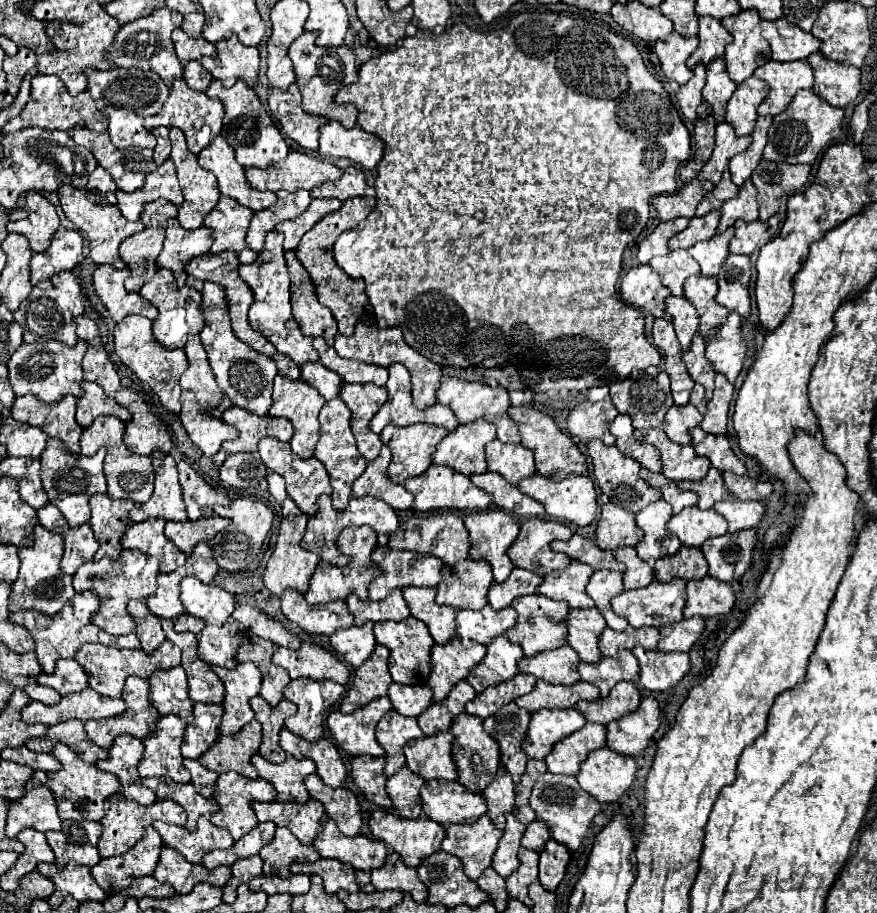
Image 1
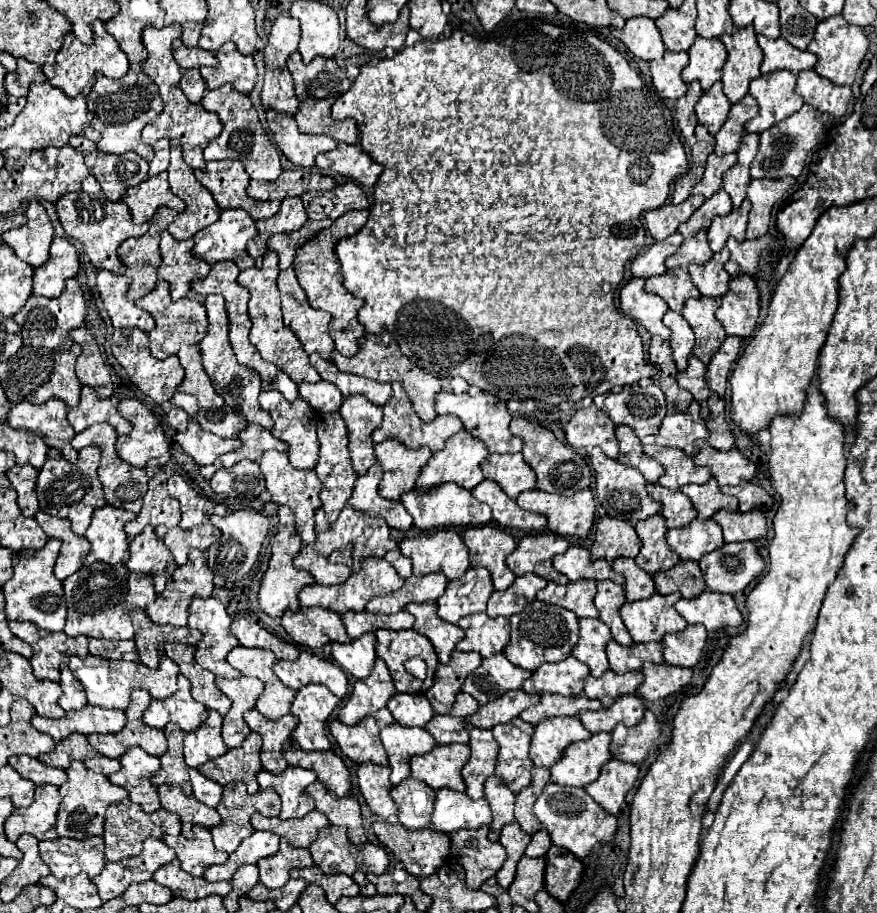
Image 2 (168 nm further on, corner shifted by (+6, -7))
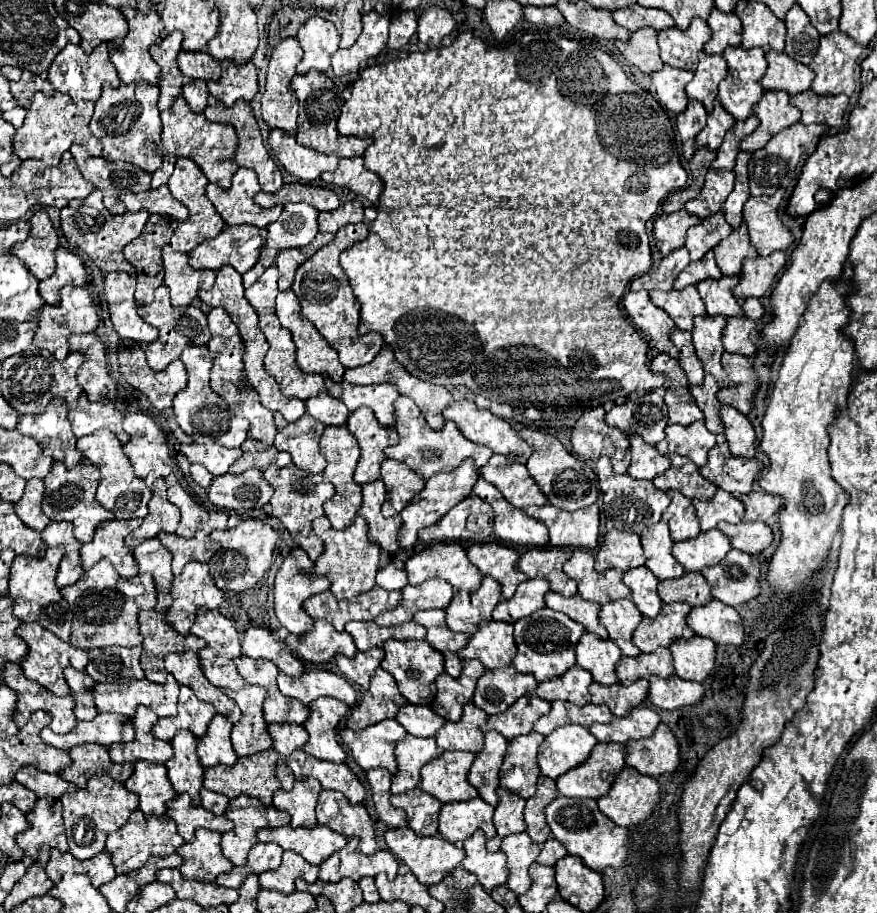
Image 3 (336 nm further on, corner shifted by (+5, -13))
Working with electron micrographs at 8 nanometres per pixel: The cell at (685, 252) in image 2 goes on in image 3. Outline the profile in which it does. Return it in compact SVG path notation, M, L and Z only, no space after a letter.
M709 251L703 259L699 259L699 261L691 261L689 265L687 265L687 269L683 269L679 275L677 275L677 279L675 279L675 283L673 283L673 287L675 289L683 289L683 287L687 287L687 285L697 285L697 281L701 281L701 279L717 279L717 277L721 277L721 271L719 271L719 267L717 267L717 263L715 263L715 259L713 259L713 251Z

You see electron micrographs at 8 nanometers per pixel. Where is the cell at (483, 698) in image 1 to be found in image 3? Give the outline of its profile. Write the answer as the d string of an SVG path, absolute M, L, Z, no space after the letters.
M519 697L505 713L491 715L485 723L485 729L495 729L503 737L513 739L517 735L525 735L533 729L535 721L549 713L551 703L543 701L539 697Z

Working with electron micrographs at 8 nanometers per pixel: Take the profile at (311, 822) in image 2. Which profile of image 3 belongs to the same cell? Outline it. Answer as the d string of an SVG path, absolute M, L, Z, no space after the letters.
M283 825L273 829L261 829L257 837L259 841L273 841L285 851L295 851L313 865L319 865L347 843L343 835L335 833L327 825L317 825L311 829L307 827L293 829L291 825Z

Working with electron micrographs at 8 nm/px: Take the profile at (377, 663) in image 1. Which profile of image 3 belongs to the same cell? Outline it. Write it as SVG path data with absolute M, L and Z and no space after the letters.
M377 669L369 689L361 697L361 701L351 709L351 715L347 717L349 729L365 729L369 725L375 725L383 721L385 717L395 717L399 705L403 705L405 699L397 691L395 679L385 669Z

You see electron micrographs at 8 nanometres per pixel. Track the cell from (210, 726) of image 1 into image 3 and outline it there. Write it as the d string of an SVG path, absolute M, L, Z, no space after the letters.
M215 715L207 733L203 737L197 739L197 755L199 755L199 763L201 767L213 767L213 765L235 765L237 755L231 747L231 723L221 717Z

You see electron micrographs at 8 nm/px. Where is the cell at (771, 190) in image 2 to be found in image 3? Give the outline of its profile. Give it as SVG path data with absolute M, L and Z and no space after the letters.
M783 189L771 197L749 197L743 207L743 217L749 227L749 237L759 255L769 255L777 249L787 249L793 243L793 235L779 221L779 205L783 201Z

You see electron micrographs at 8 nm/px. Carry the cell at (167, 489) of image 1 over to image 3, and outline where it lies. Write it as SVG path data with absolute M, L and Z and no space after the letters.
M153 495L153 499L149 501L149 515L129 535L129 543L127 545L133 549L135 545L143 543L145 539L155 537L159 531L175 533L177 525L179 525L179 509L173 507L173 503L169 503L165 497Z

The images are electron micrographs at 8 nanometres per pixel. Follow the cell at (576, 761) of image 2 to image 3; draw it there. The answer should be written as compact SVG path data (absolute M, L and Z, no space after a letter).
M597 743L585 765L577 765L557 777L557 789L565 797L603 797L619 769L625 767L625 745Z

